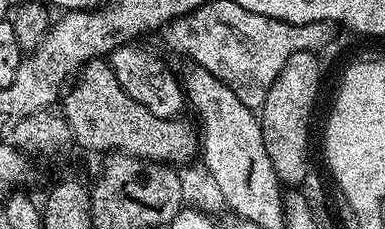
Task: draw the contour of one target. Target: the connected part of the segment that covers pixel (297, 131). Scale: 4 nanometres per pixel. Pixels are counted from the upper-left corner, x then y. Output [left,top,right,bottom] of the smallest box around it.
[259,51,321,189]

